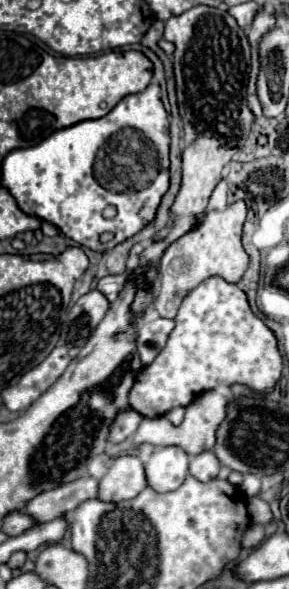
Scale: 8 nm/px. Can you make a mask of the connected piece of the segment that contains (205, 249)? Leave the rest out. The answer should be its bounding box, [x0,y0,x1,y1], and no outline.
[154,201,248,319]

